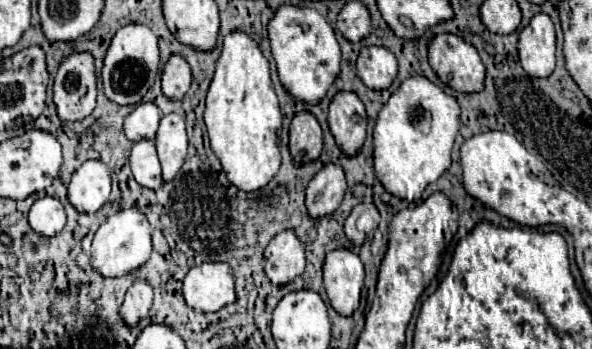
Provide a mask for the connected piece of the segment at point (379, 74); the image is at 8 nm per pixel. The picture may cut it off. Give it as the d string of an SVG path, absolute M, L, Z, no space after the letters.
M363 48L357 60L357 74L367 88L387 90L397 78L397 60L387 48Z

